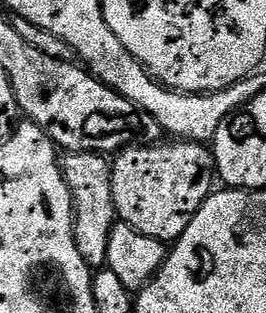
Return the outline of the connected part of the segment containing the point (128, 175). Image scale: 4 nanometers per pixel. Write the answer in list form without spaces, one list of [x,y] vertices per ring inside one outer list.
[[[162,141],[156,145],[130,145],[111,163],[118,220],[166,245],[176,241],[187,225],[191,225],[195,213],[215,187],[213,153],[206,144],[169,142],[173,143]]]

